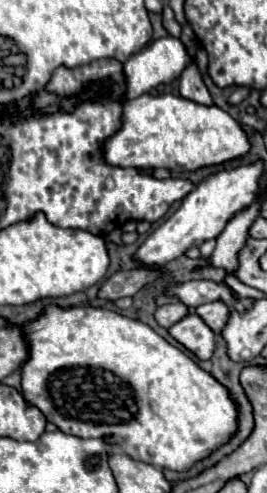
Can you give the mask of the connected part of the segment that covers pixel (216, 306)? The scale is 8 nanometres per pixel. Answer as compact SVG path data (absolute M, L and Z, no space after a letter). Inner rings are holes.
M211 301L197 307L197 315L207 321L207 325L219 335L219 329L223 329L223 321L227 321L229 307L223 301Z

